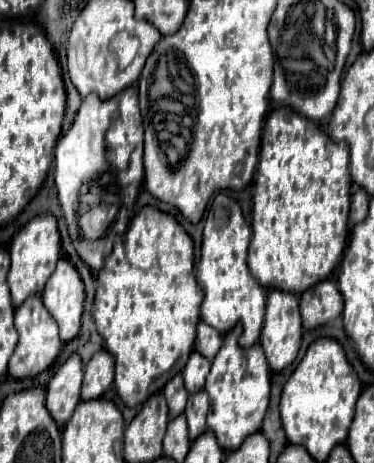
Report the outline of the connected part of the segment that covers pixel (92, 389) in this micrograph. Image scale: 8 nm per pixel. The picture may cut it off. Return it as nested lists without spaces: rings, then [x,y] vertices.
[[[106,349],[94,353],[90,363],[84,367],[84,383],[82,383],[82,401],[100,399],[102,393],[114,381],[114,359]]]

